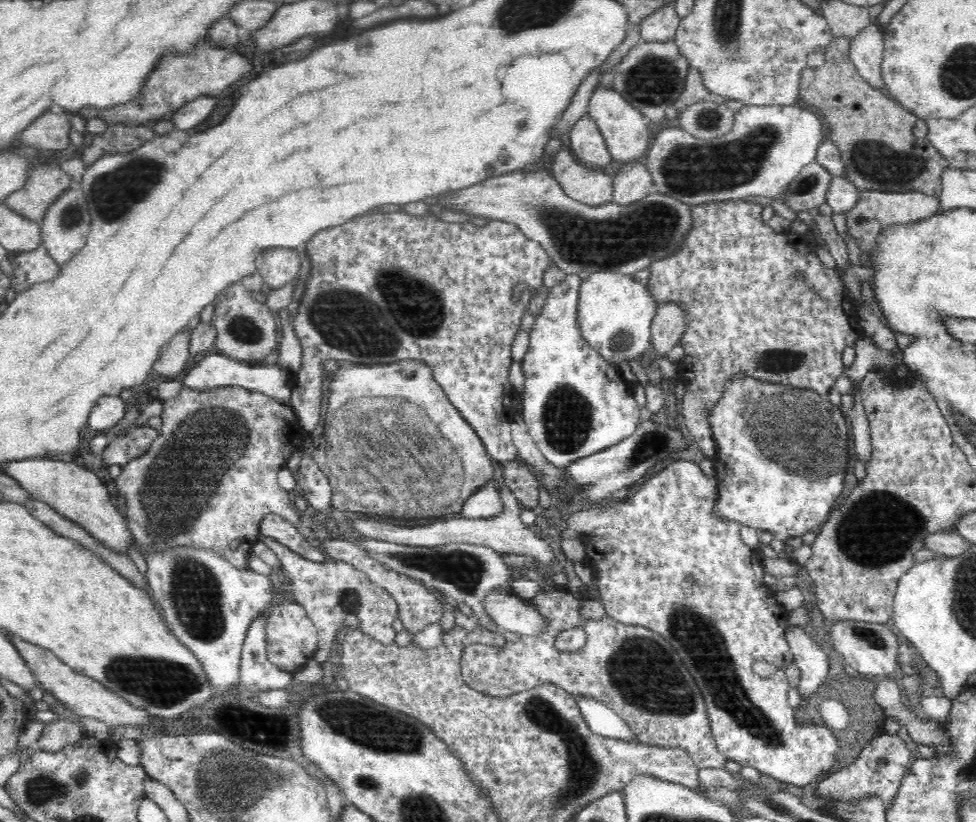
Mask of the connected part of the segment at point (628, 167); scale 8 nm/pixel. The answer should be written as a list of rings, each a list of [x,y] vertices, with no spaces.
[[[624,163],[613,178],[612,201],[622,204],[636,202],[650,192],[651,174],[647,165],[642,163]]]

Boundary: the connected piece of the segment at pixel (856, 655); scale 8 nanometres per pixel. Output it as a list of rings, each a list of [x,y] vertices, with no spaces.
[[[841,620],[830,624],[829,638],[835,651],[845,658],[845,666],[850,673],[868,674],[874,680],[896,677],[900,668],[898,662],[898,638],[890,624]]]

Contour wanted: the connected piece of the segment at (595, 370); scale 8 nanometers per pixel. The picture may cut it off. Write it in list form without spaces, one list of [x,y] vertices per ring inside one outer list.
[[[566,275],[562,282],[547,290],[548,298],[542,312],[535,318],[528,352],[521,361],[525,378],[524,389],[520,393],[522,419],[542,456],[561,469],[619,444],[634,434],[640,422],[641,407],[634,399],[634,383],[626,381],[618,367],[604,360],[584,340],[580,331],[578,317],[581,282],[578,275]]]

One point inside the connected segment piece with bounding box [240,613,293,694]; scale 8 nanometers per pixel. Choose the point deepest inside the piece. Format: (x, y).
(257, 673)

